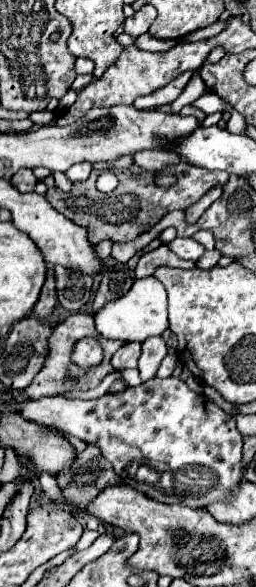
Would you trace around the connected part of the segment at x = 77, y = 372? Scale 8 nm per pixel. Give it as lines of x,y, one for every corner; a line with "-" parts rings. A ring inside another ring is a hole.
88,313
70,315
70,317
66,317
60,325
54,327
54,333
52,333
50,339
48,339
48,349
50,349
50,353
46,355
44,367
42,367
40,373
34,377
34,381
24,389
24,393
28,395
28,399
38,401
38,399
42,399
42,397
64,395
64,393
68,393
68,391
72,391
72,389
90,391
90,389
98,387
106,375
114,373
114,367
112,367
110,359
112,359
112,355
114,355
122,345
124,345
122,341
108,341
108,339
100,337
100,335
96,333
94,317
92,317
92,315
88,315
-
84,337
94,337
94,339
98,339
98,343
100,343
100,347
102,347
102,351
104,351
104,359
102,359
98,365
90,367
88,371
82,369
82,367
78,367
78,365
72,361
72,349
74,349
74,345
78,343
78,339
84,339

